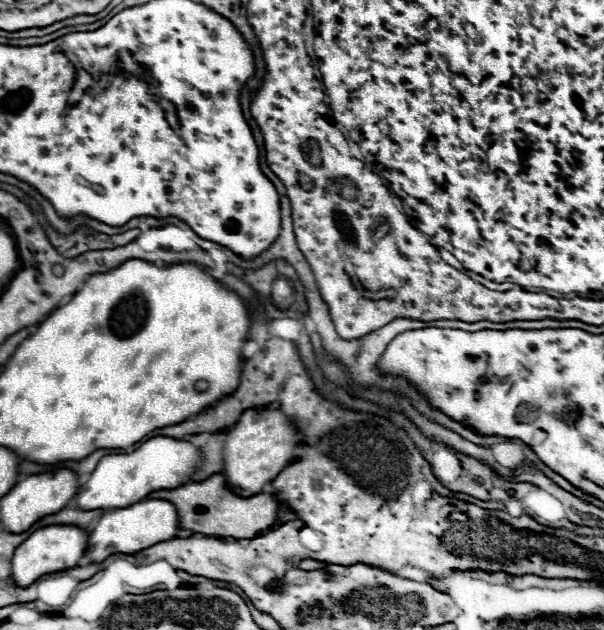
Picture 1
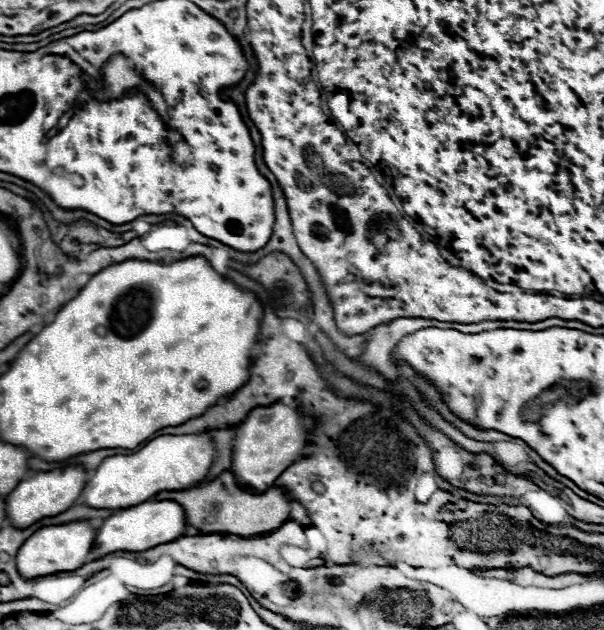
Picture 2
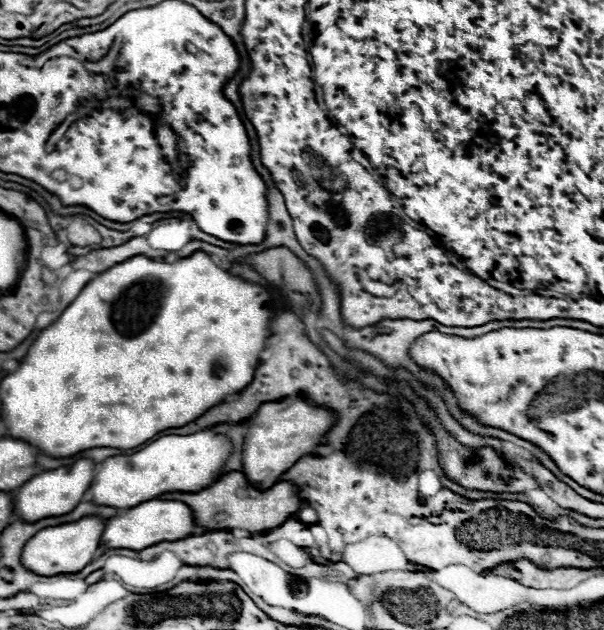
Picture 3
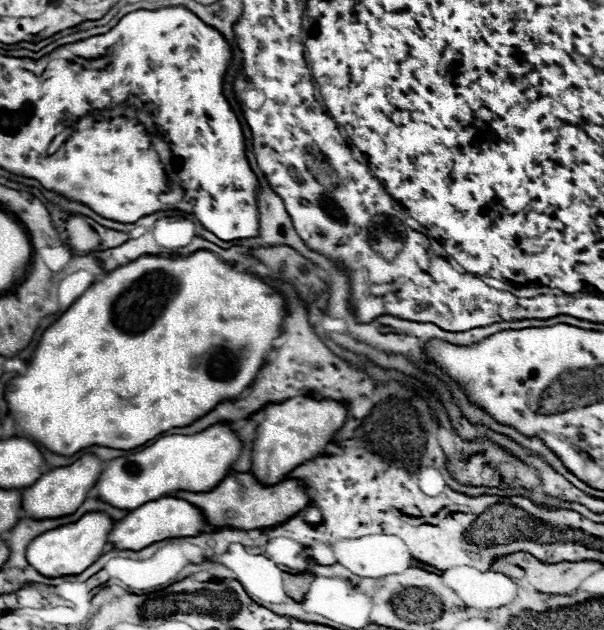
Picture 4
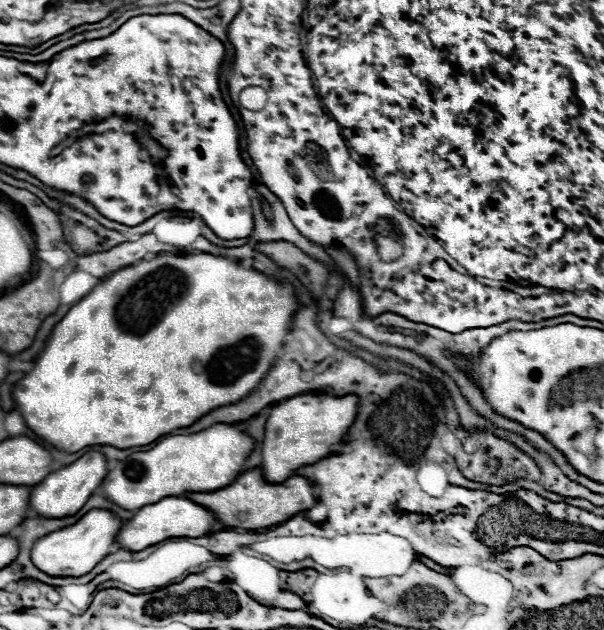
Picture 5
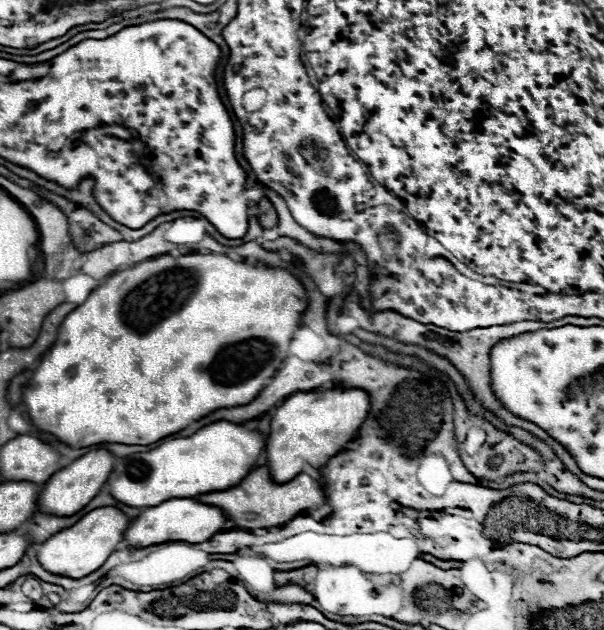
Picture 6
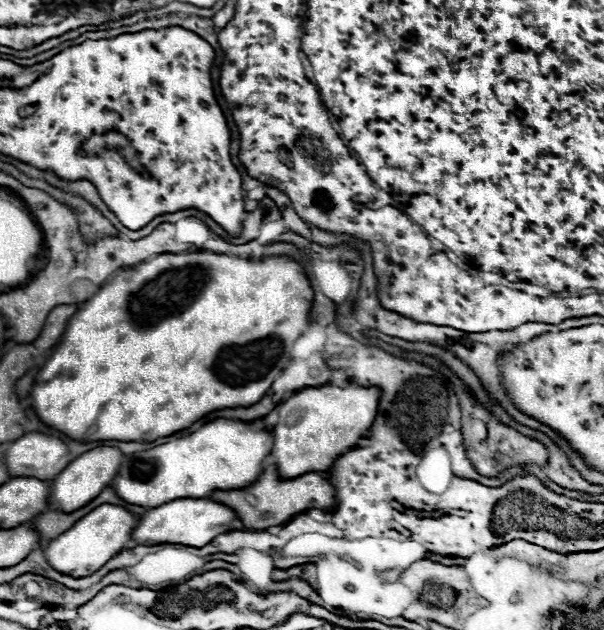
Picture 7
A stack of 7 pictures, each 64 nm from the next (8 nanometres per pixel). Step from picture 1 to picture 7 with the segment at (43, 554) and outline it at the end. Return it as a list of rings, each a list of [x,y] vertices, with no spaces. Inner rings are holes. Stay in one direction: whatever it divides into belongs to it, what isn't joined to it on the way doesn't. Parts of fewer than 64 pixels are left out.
[[[102,504],[100,508],[94,508],[88,516],[80,518],[68,532],[60,534],[56,540],[50,540],[50,544],[44,548],[46,560],[58,572],[68,572],[70,576],[90,576],[112,556],[116,556],[126,546],[126,542],[132,540],[132,530],[136,528],[138,520],[138,516],[122,506]]]

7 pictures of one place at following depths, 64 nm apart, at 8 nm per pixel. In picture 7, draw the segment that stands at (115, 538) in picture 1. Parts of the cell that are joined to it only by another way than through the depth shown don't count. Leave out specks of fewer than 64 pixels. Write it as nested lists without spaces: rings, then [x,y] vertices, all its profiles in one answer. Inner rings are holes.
[[[182,498],[172,500],[168,504],[162,504],[158,508],[148,510],[138,526],[132,532],[132,538],[138,544],[182,544],[182,546],[194,546],[202,548],[210,544],[218,534],[226,534],[232,530],[244,530],[240,518],[236,512],[220,502],[214,502],[210,498]]]

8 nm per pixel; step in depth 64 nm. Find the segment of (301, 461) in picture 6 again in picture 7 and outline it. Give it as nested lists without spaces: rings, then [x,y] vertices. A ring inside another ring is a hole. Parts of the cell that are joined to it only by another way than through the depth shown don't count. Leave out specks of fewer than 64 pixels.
[[[358,384],[346,386],[316,386],[302,388],[294,396],[290,396],[280,408],[280,420],[274,426],[274,446],[272,458],[278,466],[282,478],[296,478],[304,472],[324,472],[328,470],[342,454],[352,450],[360,438],[372,428],[380,404],[378,388],[364,388]],[[294,408],[304,408],[302,420],[288,426],[286,418]]]

